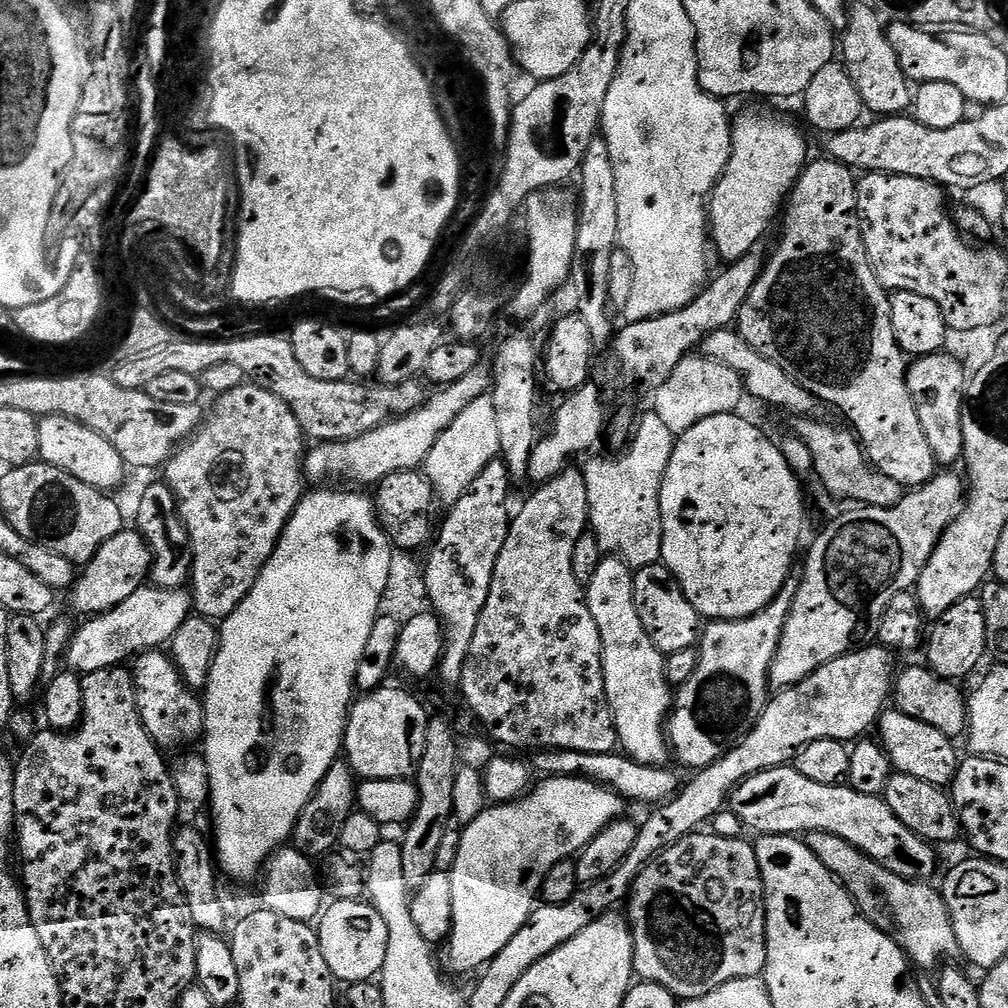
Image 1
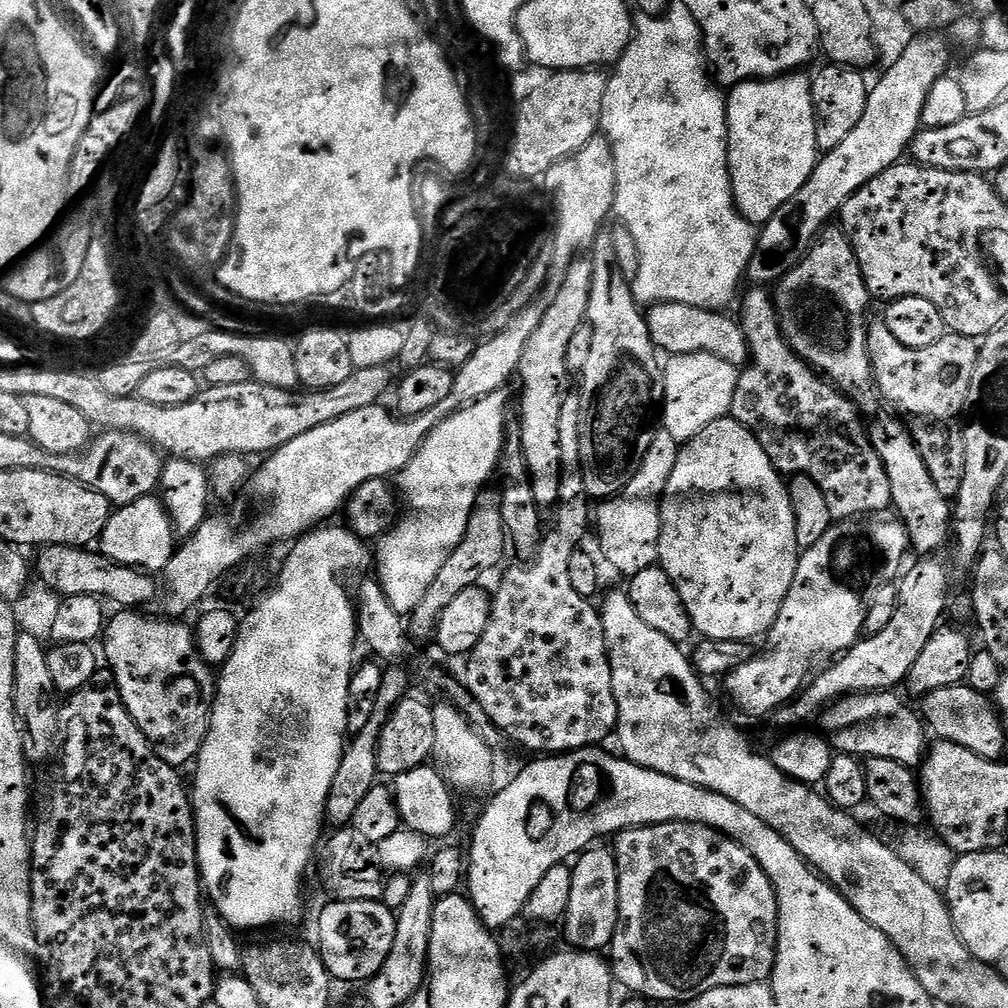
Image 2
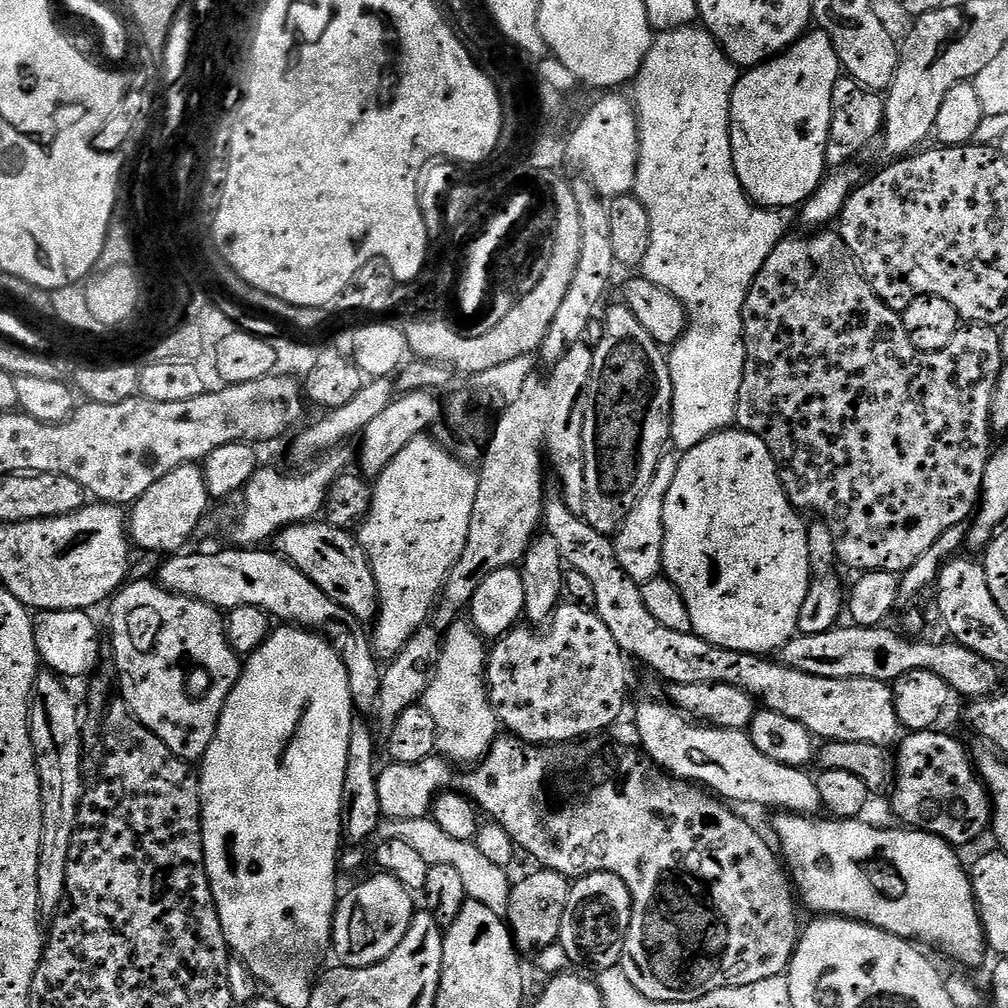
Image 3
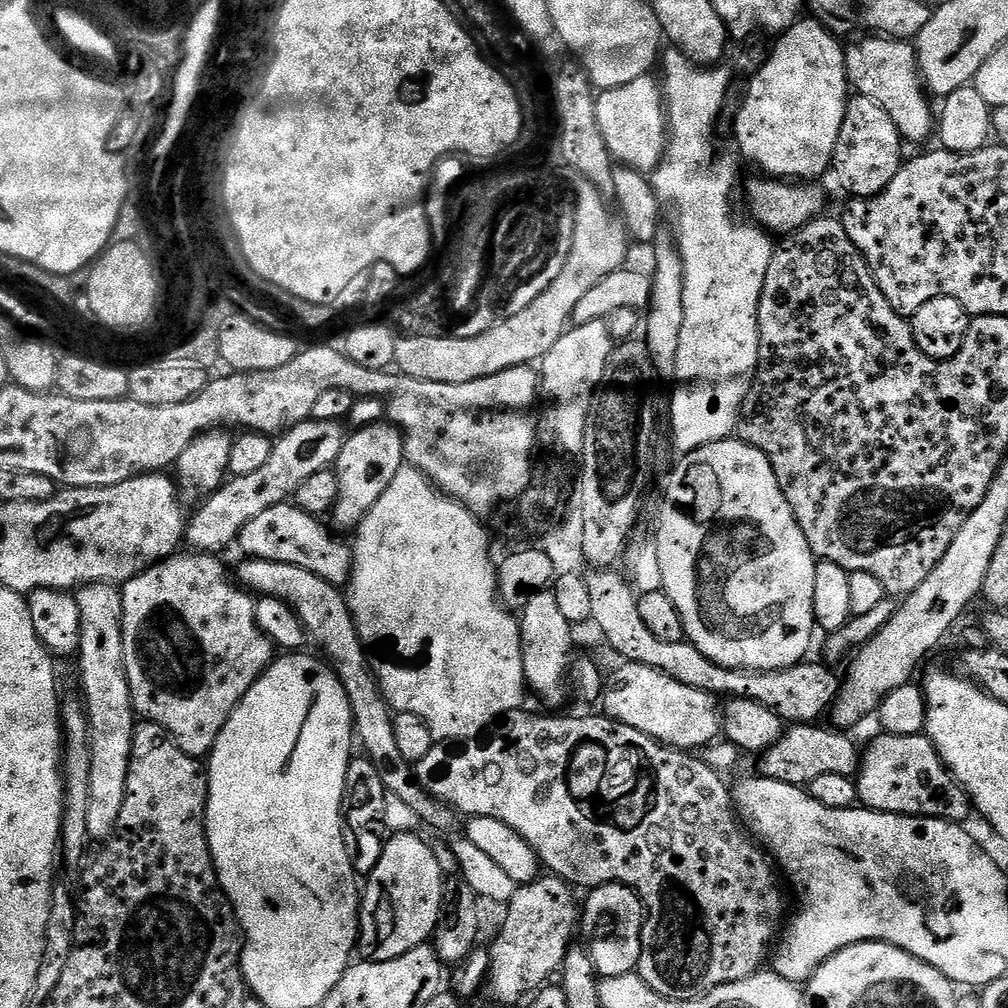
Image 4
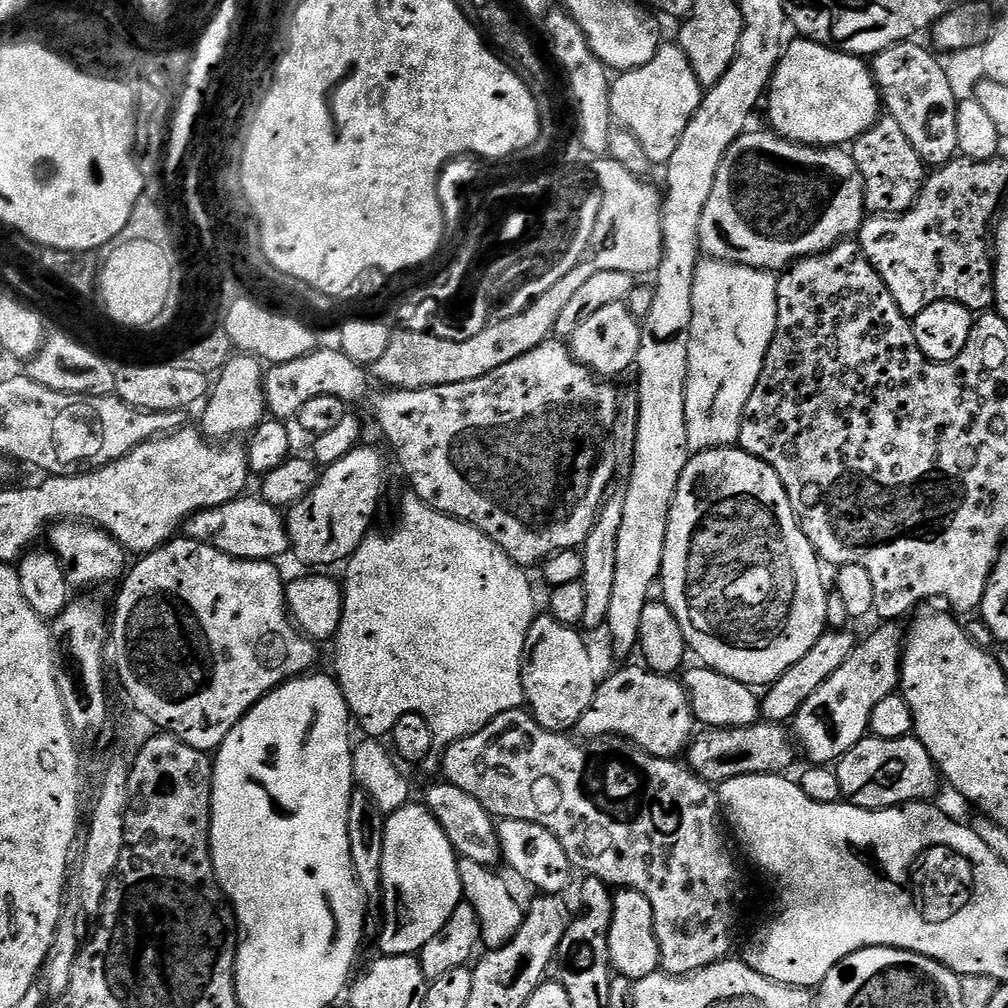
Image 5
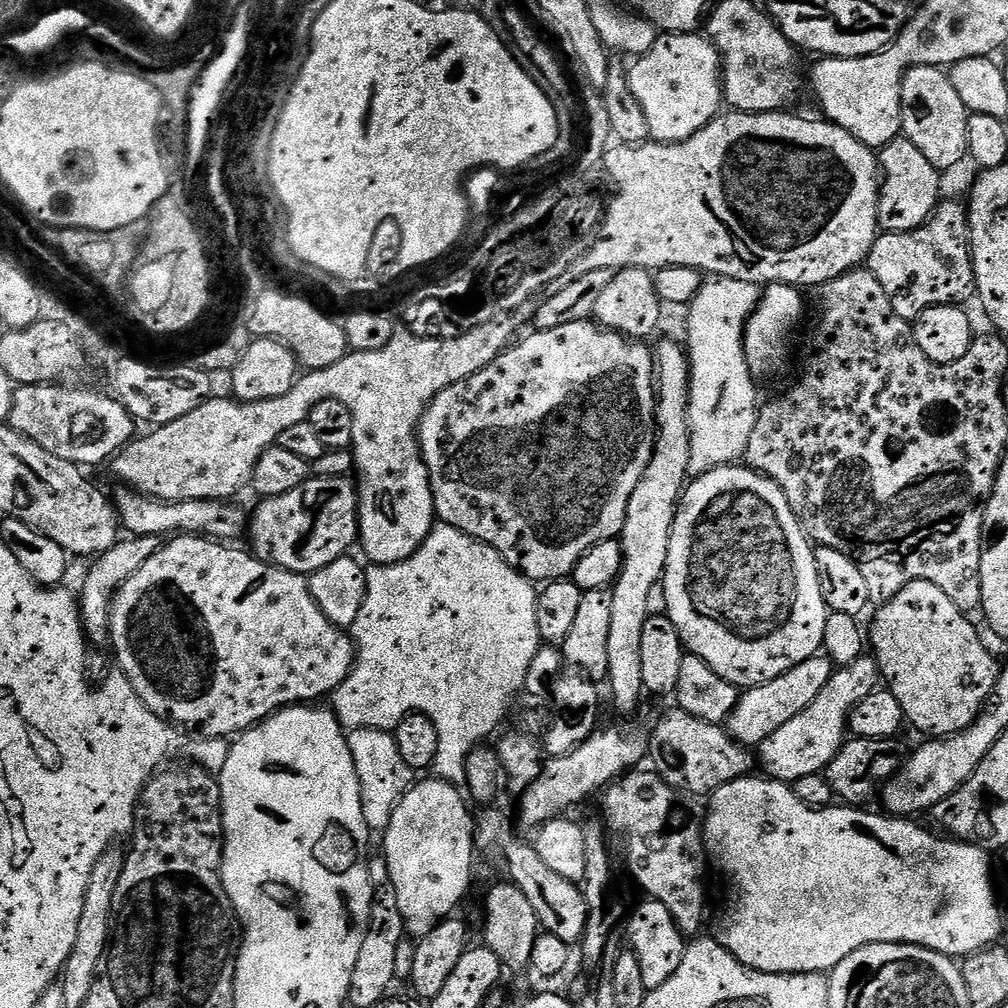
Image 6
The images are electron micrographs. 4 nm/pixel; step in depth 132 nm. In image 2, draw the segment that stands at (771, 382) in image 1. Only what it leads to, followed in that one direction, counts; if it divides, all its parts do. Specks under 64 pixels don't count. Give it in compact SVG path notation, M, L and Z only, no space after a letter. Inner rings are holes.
M668 298L665 304L656 304L652 309L647 309L646 319L648 329L652 335L652 342L661 353L669 352L672 358L687 358L695 352L709 352L714 358L722 358L722 362L730 362L737 370L743 369L749 363L748 343L746 334L740 329L739 319L723 316L720 312L707 312L696 304L679 304L679 299Z

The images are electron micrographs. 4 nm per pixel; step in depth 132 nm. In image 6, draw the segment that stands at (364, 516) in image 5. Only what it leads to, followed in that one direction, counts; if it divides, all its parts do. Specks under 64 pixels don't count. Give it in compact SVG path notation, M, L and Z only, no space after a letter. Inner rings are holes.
M347 475L338 477L309 478L298 490L290 490L290 494L278 494L278 498L261 499L260 505L250 516L250 536L252 532L251 551L257 560L265 560L277 568L285 568L287 572L311 574L322 570L322 566L330 566L338 558L349 555L353 551L360 534L360 497L355 483L350 482Z

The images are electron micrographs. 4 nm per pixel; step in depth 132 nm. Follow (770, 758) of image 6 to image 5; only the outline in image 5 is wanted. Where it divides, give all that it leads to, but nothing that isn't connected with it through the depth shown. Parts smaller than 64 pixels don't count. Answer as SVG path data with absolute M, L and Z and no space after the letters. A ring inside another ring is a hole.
M884 622L879 626L881 628L877 632L870 633L865 640L861 639L857 643L850 658L846 658L846 662L842 662L842 666L838 666L838 670L834 670L834 674L830 674L830 678L826 678L826 682L822 682L822 686L818 686L818 690L814 690L814 694L810 694L810 698L806 698L806 702L796 711L794 740L799 751L803 755L805 752L812 764L832 766L841 760L856 743L869 735L868 723L874 706L878 706L882 698L893 695L899 689L900 657L905 637L902 635L902 628L900 632L899 623Z

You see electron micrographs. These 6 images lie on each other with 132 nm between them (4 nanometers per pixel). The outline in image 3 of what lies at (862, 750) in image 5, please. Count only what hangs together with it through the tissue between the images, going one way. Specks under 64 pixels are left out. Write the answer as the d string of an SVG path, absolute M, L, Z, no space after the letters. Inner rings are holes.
M940 731L908 732L899 741L895 749L897 752L894 752L894 783L890 788L892 812L901 820L899 823L909 829L929 832L931 836L942 838L953 846L972 844L983 832L989 831L992 822L992 802L987 788L984 787L984 781L980 779L974 767L974 760L968 757L967 750L954 737Z

